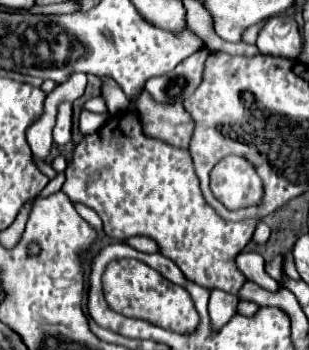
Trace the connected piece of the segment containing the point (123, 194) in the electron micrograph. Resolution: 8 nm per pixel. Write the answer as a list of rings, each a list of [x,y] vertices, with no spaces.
[[[119,113],[117,117],[111,117],[111,121],[107,121],[107,125],[101,131],[87,135],[75,147],[73,161],[67,165],[65,175],[67,175],[67,179],[65,179],[65,185],[61,191],[71,201],[79,201],[79,203],[85,203],[91,209],[95,209],[99,213],[99,217],[103,219],[105,235],[119,239],[119,241],[127,241],[129,237],[135,237],[135,235],[151,237],[153,241],[159,243],[161,253],[165,257],[171,257],[181,267],[185,277],[189,277],[191,281],[195,281],[203,287],[217,287],[227,293],[237,293],[241,289],[241,285],[245,283],[243,273],[235,267],[235,255],[251,241],[257,221],[251,219],[251,221],[231,223],[231,221],[221,219],[205,203],[205,199],[201,195],[199,179],[195,175],[189,151],[177,149],[173,145],[167,145],[163,141],[143,135],[139,131],[139,117]]]

